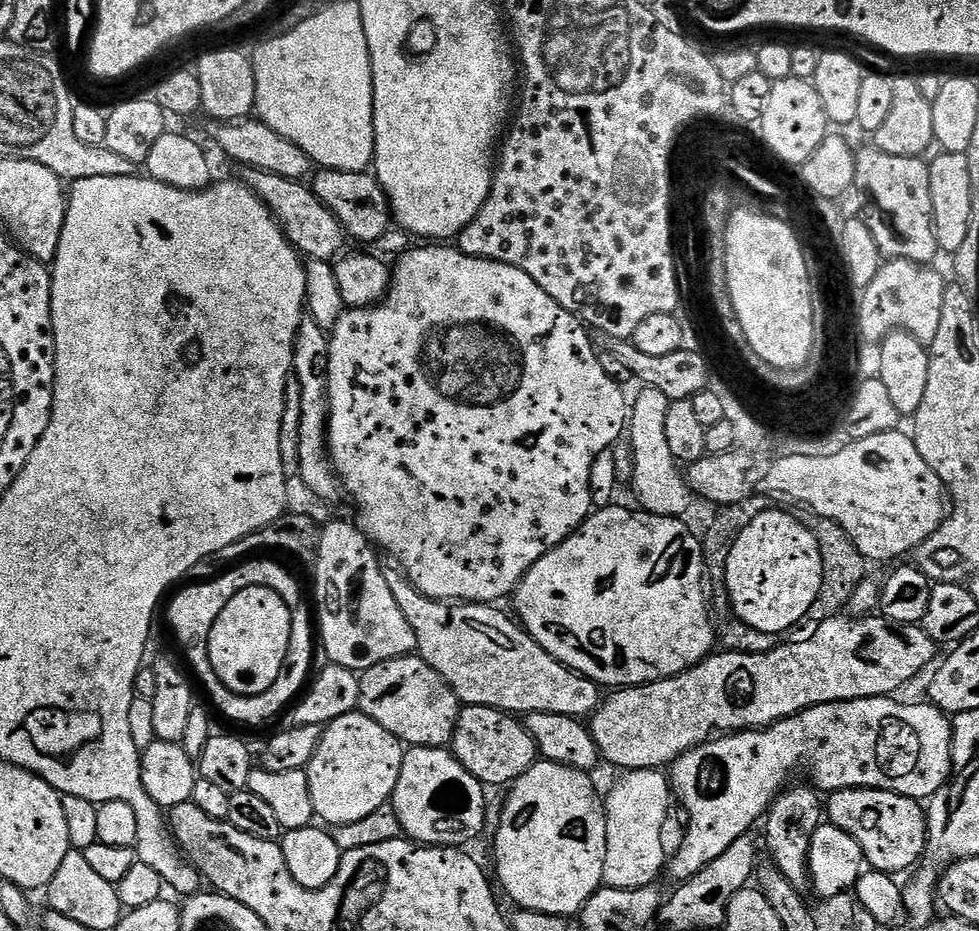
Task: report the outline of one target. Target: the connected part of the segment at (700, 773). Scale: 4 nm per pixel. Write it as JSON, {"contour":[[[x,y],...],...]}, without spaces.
{"contour":[[[871,696],[861,700],[839,700],[829,704],[814,704],[806,710],[802,710],[796,716],[788,716],[784,720],[779,720],[777,724],[769,724],[763,730],[733,732],[721,735],[719,738],[713,738],[708,743],[700,744],[696,748],[690,749],[686,754],[679,756],[677,760],[673,760],[670,765],[672,790],[678,804],[681,804],[688,811],[692,825],[689,826],[688,833],[685,834],[684,841],[680,844],[680,849],[673,856],[671,853],[666,864],[667,875],[672,875],[676,882],[686,881],[703,870],[707,864],[714,862],[714,858],[718,858],[718,854],[722,854],[731,844],[738,842],[738,838],[749,835],[753,831],[752,827],[755,826],[756,820],[763,821],[767,817],[769,808],[776,801],[777,796],[789,787],[790,781],[788,779],[799,768],[805,768],[812,775],[813,781],[811,780],[811,783],[824,794],[831,794],[847,788],[877,788],[883,792],[902,794],[911,800],[927,801],[938,789],[943,788],[948,783],[948,778],[952,774],[952,720],[931,702],[908,703],[912,704],[899,704],[896,698],[886,696]]]}

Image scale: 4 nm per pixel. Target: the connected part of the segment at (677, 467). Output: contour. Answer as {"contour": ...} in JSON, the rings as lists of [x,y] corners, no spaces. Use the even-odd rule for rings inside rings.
{"contour":[[[644,388],[641,393],[630,404],[630,439],[634,454],[634,474],[630,484],[633,489],[636,488],[639,507],[643,511],[653,512],[656,516],[680,518],[693,502],[694,493],[688,486],[681,465],[670,454],[670,446],[666,442],[666,414],[670,402],[662,390]]]}

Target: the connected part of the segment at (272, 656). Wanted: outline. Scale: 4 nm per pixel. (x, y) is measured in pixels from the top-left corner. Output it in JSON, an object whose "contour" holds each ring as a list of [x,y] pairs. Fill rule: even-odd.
{"contour":[[[250,586],[235,594],[227,603],[210,631],[209,658],[214,674],[218,674],[231,692],[258,696],[270,690],[293,647],[292,616],[293,609],[288,608],[286,602],[266,586]]]}

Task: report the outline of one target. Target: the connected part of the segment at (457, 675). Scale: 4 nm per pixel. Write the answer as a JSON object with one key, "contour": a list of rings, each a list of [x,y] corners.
{"contour":[[[395,571],[387,573],[390,594],[394,594],[394,602],[398,602],[402,614],[406,614],[406,622],[410,622],[410,630],[414,630],[416,652],[431,668],[438,670],[438,674],[442,674],[442,678],[460,699],[461,705],[473,704],[497,708],[499,712],[509,714],[545,712],[577,718],[591,717],[592,713],[600,707],[601,685],[593,680],[587,680],[585,676],[581,676],[580,673],[572,671],[556,660],[537,640],[532,639],[511,615],[508,617],[506,613],[499,612],[499,607],[432,600],[419,592],[408,581],[403,571]]]}

